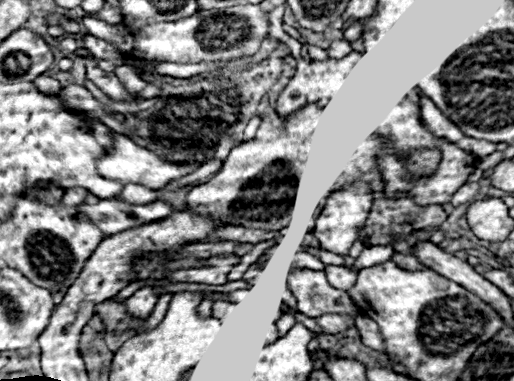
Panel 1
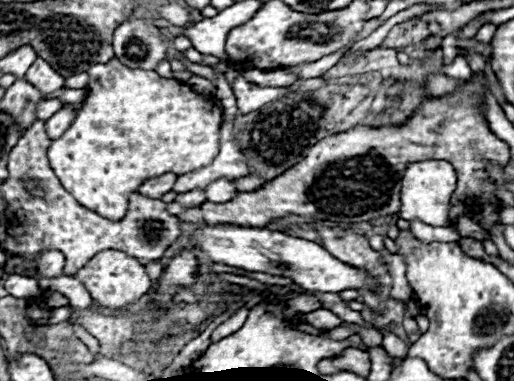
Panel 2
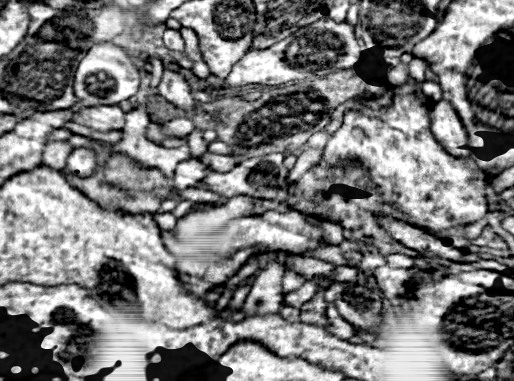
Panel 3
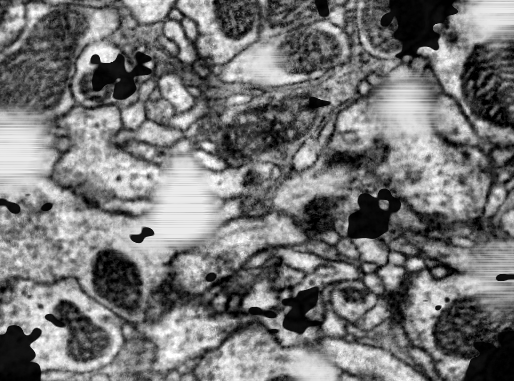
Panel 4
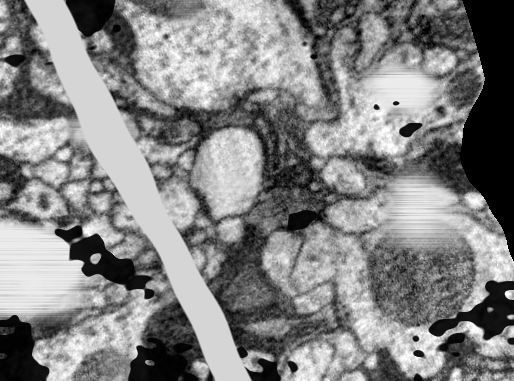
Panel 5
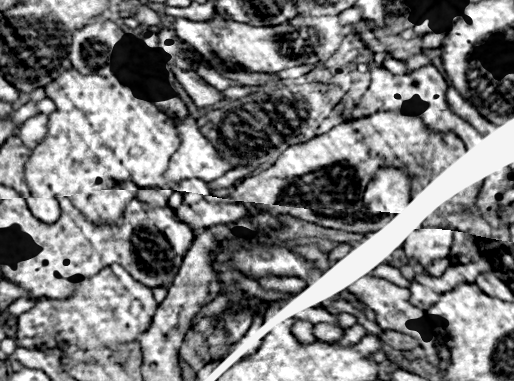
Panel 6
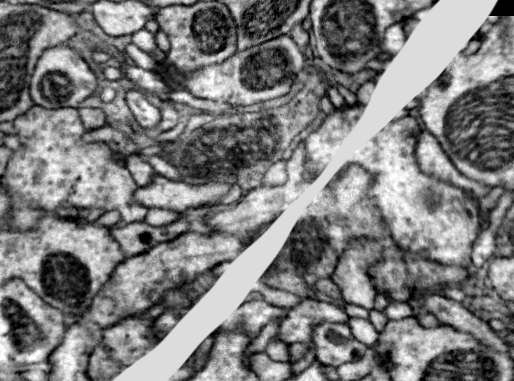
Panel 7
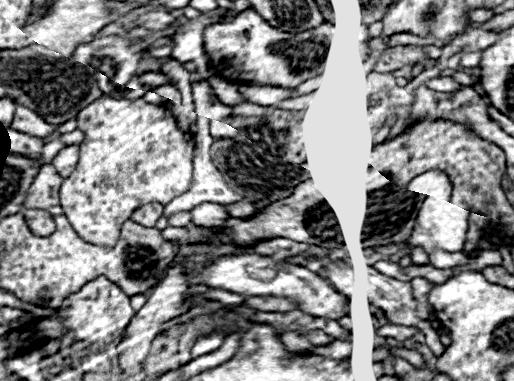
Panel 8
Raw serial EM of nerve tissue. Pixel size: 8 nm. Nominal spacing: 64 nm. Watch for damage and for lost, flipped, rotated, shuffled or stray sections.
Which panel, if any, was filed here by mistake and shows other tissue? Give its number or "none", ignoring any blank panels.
5

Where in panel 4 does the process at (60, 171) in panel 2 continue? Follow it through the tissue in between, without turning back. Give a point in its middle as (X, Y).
(105, 169)

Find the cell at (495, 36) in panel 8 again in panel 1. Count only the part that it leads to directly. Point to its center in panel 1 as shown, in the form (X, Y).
(363, 4)

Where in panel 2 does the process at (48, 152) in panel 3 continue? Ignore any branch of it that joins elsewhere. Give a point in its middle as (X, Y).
(61, 122)

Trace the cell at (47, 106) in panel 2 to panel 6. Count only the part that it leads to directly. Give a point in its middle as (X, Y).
(25, 112)

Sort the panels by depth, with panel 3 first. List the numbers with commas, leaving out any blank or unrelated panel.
3, 4, 7, 1, 6, 8, 2

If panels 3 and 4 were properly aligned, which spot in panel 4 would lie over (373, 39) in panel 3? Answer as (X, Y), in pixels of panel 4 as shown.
(371, 42)

